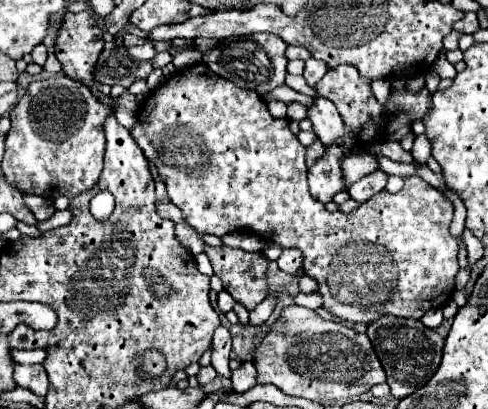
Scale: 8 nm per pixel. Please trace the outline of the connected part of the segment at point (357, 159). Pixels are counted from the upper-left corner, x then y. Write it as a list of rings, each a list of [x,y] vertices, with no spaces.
[[[357,151],[353,155],[347,155],[343,159],[343,177],[345,177],[343,183],[349,187],[355,181],[359,181],[363,175],[375,171],[377,167],[379,167],[377,161],[369,153],[365,153],[365,151]]]

